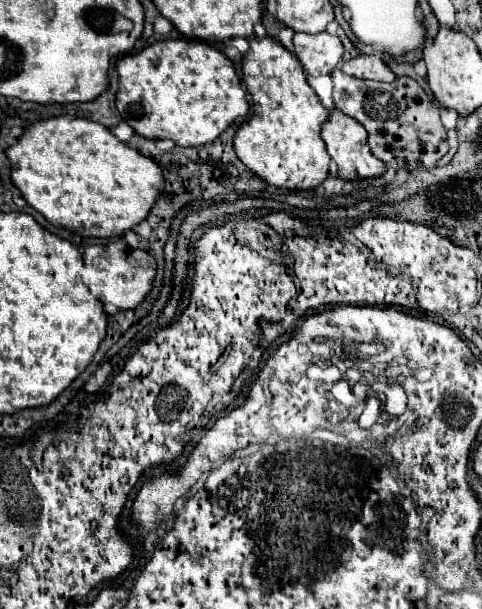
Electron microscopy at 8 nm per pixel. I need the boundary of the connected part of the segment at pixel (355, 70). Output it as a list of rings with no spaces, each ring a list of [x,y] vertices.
[[[358,55],[356,59],[350,59],[342,63],[340,67],[346,75],[358,77],[358,79],[372,79],[372,81],[394,81],[394,73],[388,69],[388,65],[380,57],[368,57]]]

